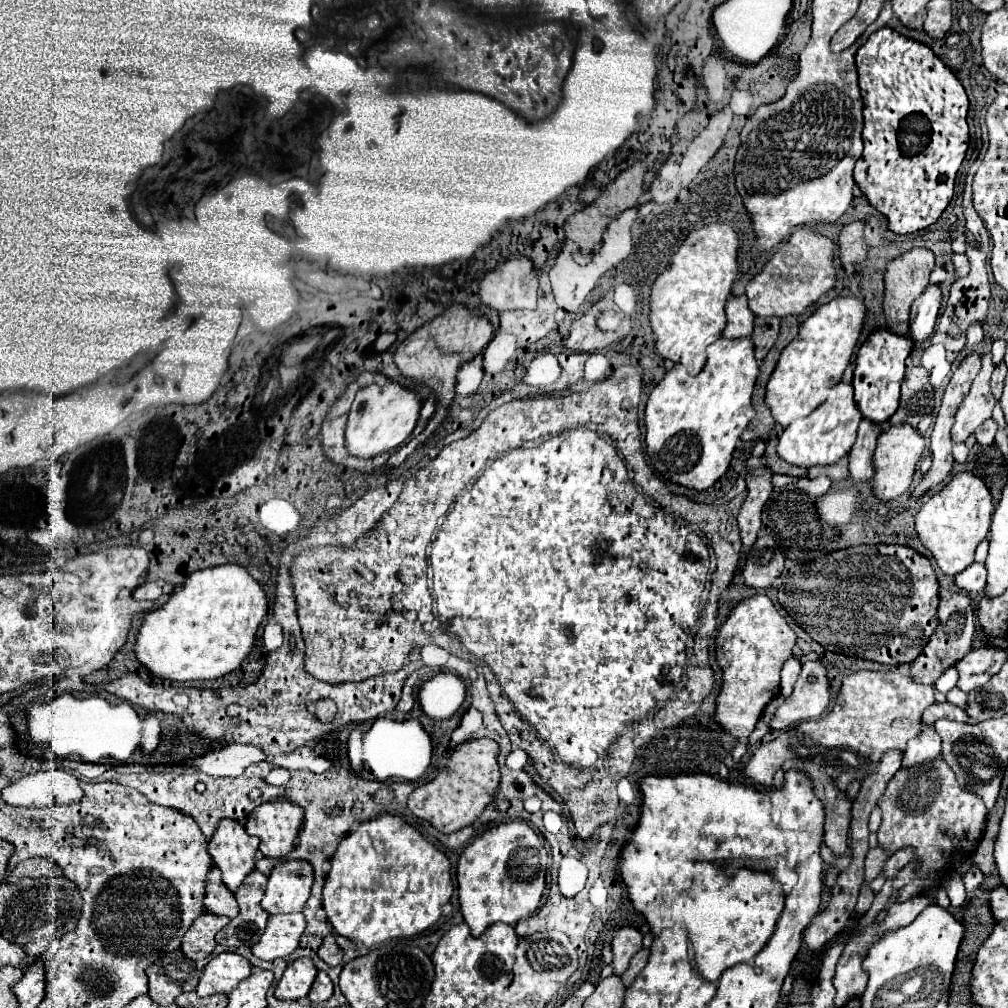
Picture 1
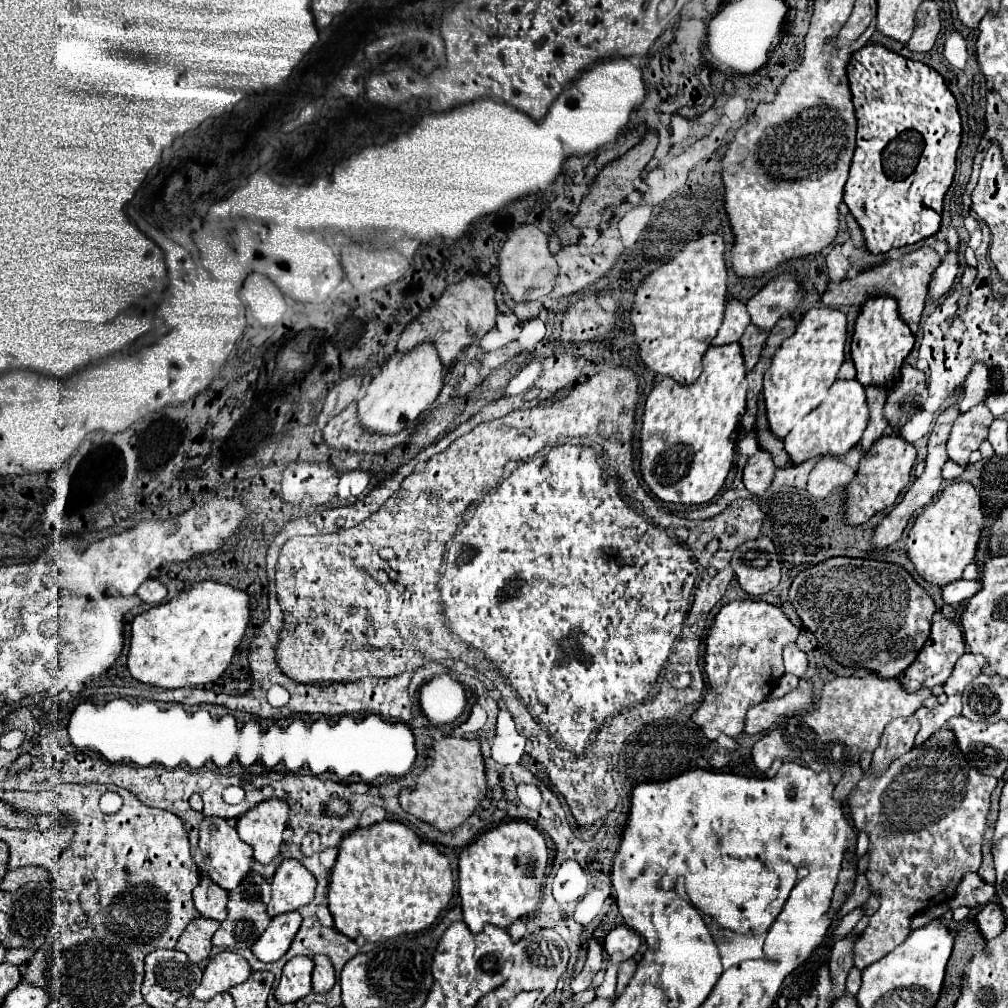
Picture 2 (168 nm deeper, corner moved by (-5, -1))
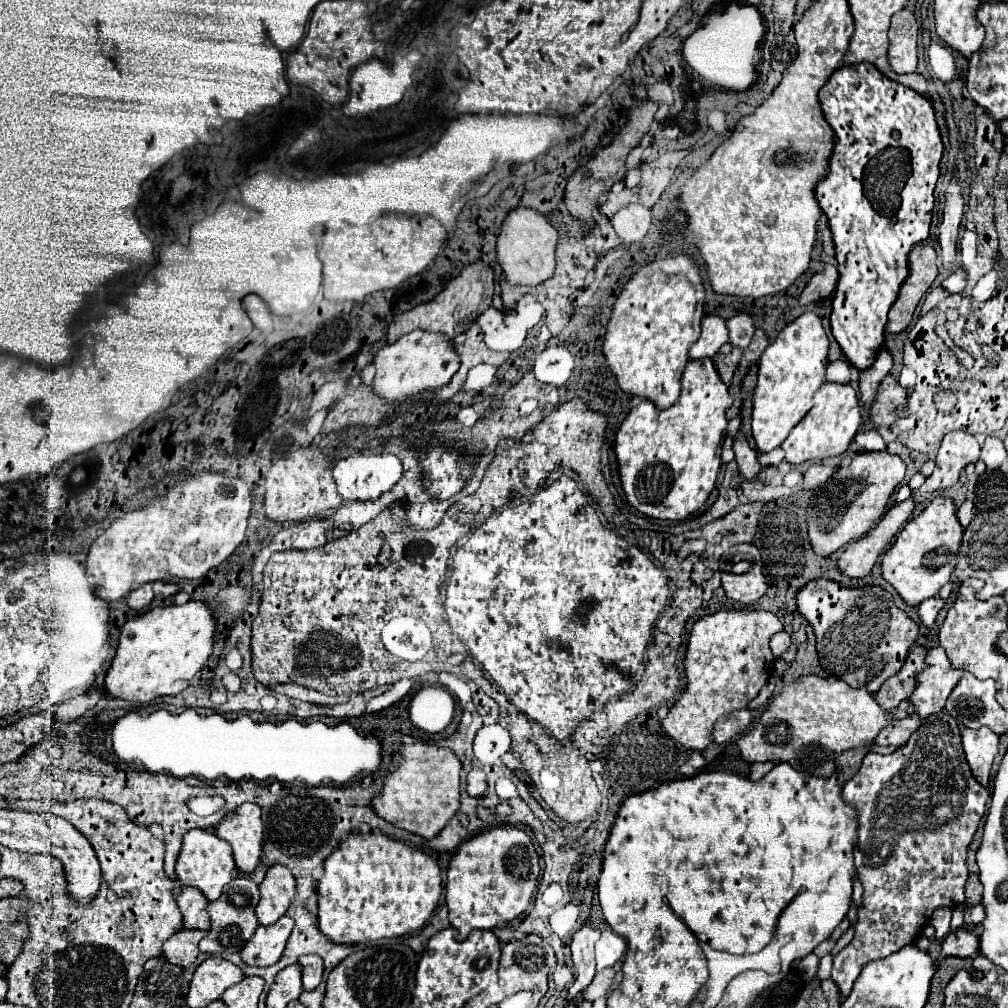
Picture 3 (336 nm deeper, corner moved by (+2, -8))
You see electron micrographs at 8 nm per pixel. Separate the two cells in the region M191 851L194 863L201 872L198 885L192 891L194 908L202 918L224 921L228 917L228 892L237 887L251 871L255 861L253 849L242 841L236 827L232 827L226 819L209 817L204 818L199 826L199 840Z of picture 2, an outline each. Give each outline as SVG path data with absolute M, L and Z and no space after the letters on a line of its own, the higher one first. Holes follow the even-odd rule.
M220 817L204 818L201 826L199 826L199 840L194 848L191 848L193 860L198 866L201 874L205 874L216 885L222 887L227 892L233 890L246 878L251 871L252 863L255 861L253 857L253 849L242 841L238 836L236 827L232 827L226 819Z
M201 874L198 885L192 891L192 898L194 908L202 918L216 921L227 919L228 892L216 885L207 875Z

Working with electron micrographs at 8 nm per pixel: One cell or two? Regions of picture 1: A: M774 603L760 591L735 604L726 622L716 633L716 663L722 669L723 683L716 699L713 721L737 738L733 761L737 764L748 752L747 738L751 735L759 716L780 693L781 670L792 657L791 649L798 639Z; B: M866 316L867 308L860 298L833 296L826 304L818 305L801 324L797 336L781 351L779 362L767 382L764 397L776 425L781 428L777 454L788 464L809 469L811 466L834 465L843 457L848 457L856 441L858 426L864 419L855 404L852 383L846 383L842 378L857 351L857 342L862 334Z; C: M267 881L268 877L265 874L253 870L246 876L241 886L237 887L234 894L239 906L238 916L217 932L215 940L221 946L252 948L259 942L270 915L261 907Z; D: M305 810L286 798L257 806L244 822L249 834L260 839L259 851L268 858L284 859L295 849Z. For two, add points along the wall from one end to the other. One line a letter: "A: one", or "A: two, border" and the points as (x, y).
A: one
B: two, border (841, 381), (827, 391), (827, 396), (817, 407), (806, 415), (793, 419), (781, 429)
C: one
D: one

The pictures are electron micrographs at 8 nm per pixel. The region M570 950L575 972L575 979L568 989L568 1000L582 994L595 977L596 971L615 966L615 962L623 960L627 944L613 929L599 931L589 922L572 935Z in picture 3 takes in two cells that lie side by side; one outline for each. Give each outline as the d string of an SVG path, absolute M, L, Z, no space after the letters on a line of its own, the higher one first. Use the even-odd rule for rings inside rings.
M589 922L572 935L570 950L575 972L575 979L568 989L568 1000L582 994L596 974L595 946L600 937L600 931L590 926Z
M613 929L600 931L599 940L595 946L596 971L615 966L615 962L623 960L627 950L626 940Z

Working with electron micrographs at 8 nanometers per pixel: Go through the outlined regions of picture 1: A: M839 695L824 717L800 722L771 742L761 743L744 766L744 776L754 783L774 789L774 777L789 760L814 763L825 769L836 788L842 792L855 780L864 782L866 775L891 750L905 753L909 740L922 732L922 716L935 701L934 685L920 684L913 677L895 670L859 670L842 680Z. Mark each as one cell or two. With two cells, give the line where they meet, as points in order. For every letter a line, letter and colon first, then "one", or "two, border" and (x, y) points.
A: one

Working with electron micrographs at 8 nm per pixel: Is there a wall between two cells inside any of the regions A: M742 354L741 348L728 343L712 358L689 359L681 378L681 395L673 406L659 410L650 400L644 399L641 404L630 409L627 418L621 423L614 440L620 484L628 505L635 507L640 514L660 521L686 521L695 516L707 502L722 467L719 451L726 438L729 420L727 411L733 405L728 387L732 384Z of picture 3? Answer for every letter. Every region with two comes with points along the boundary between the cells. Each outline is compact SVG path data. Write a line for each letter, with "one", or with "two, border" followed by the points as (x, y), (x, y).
A: two, border (712, 358), (718, 375), (728, 386)

